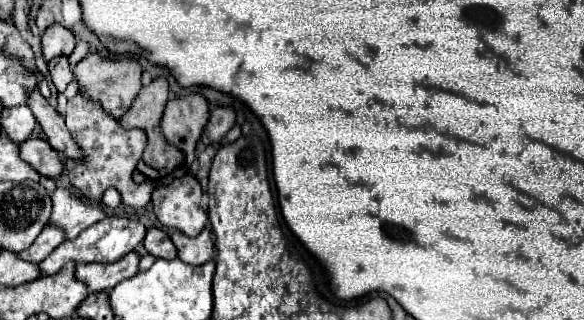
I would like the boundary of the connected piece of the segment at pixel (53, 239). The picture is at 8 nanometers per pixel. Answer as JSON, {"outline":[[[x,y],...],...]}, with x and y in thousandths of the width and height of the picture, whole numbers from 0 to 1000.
{"outline":[[[75,709],[75,722],[62,741],[62,753],[45,778],[34,784],[31,803],[51,822],[68,822],[72,809],[79,809],[103,759],[110,753],[110,728],[99,709]]]}

